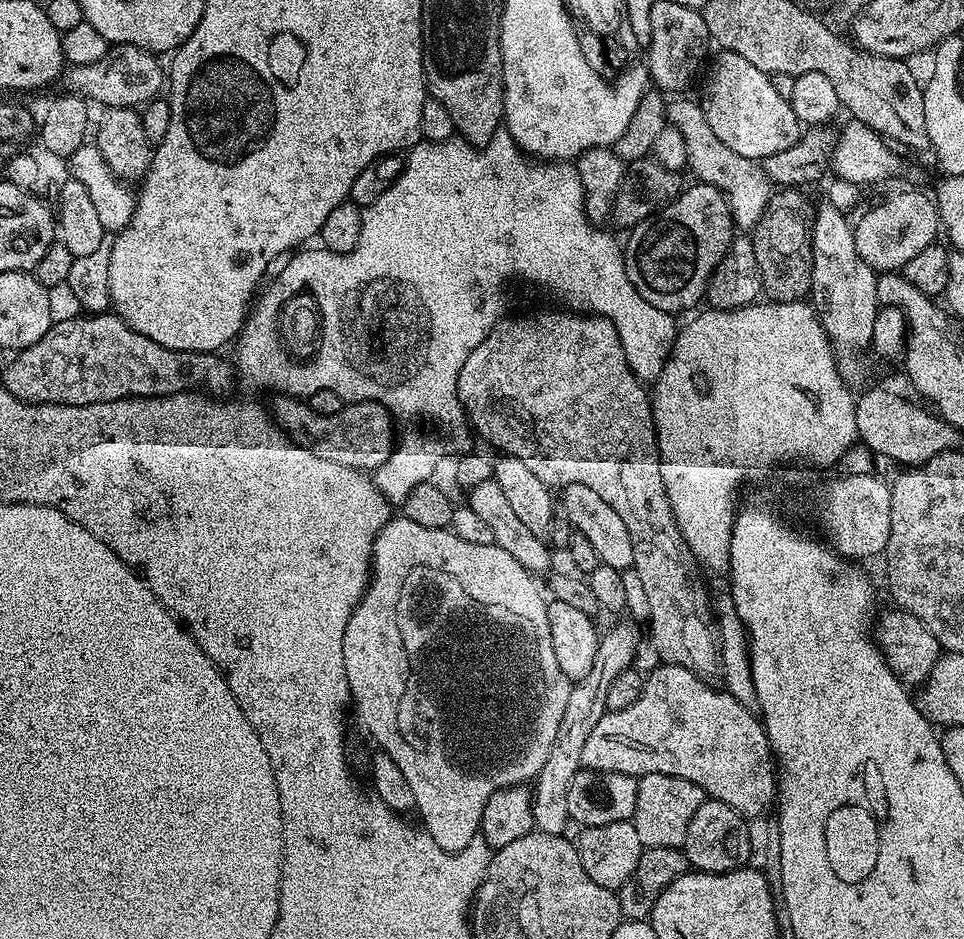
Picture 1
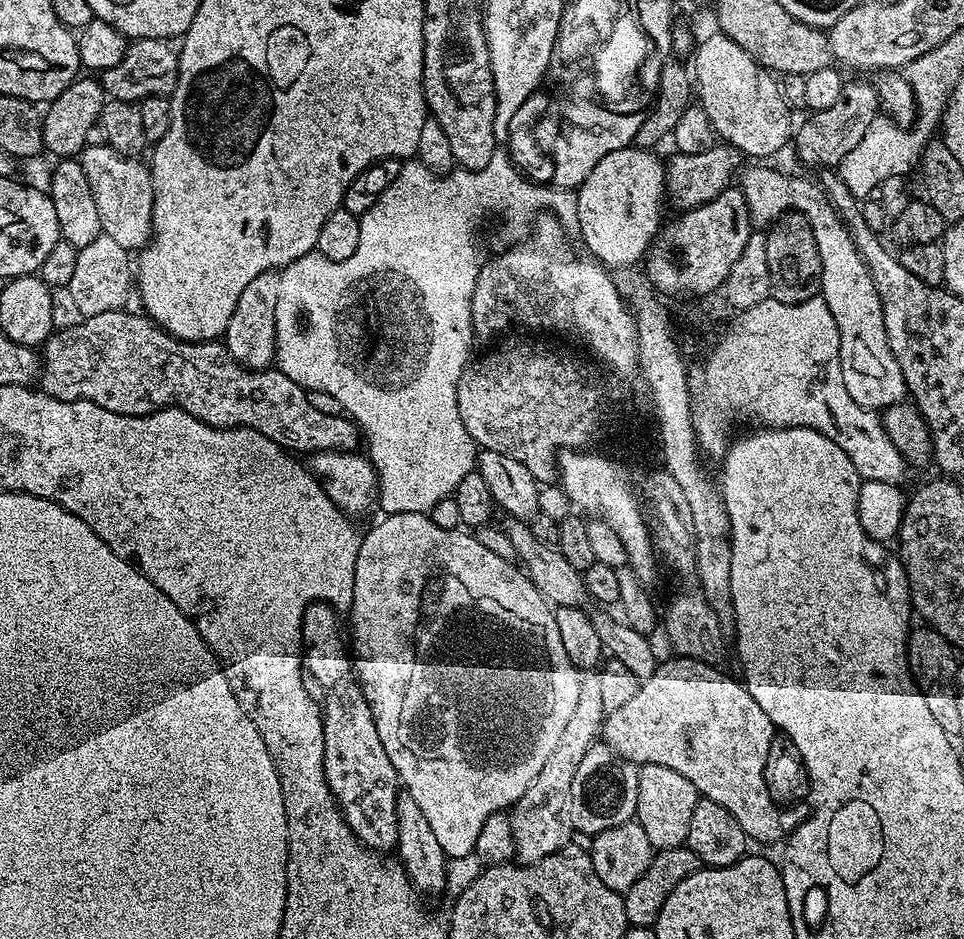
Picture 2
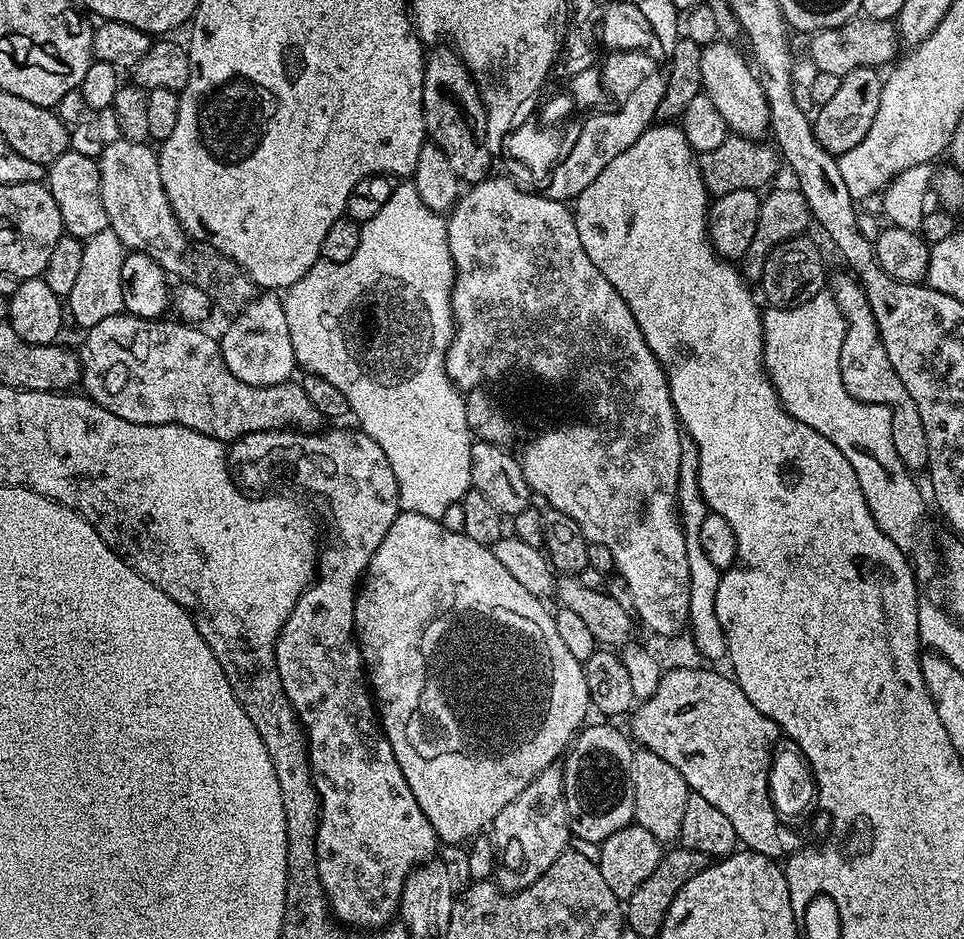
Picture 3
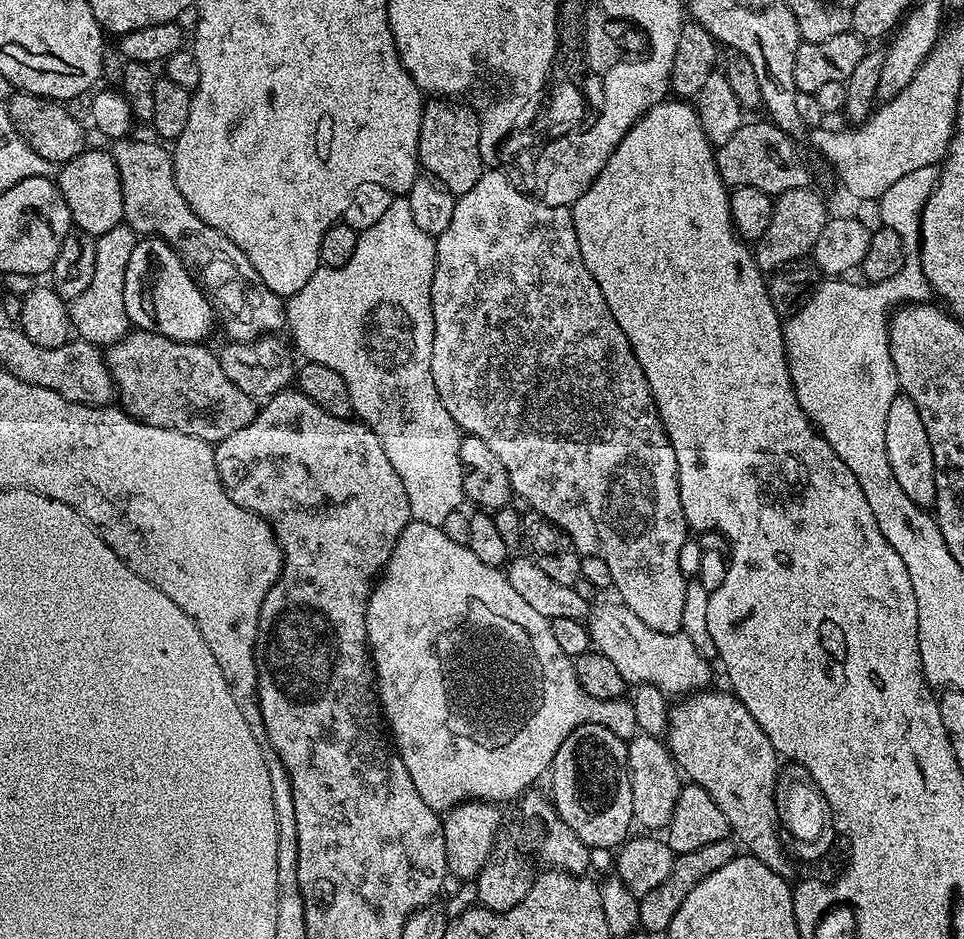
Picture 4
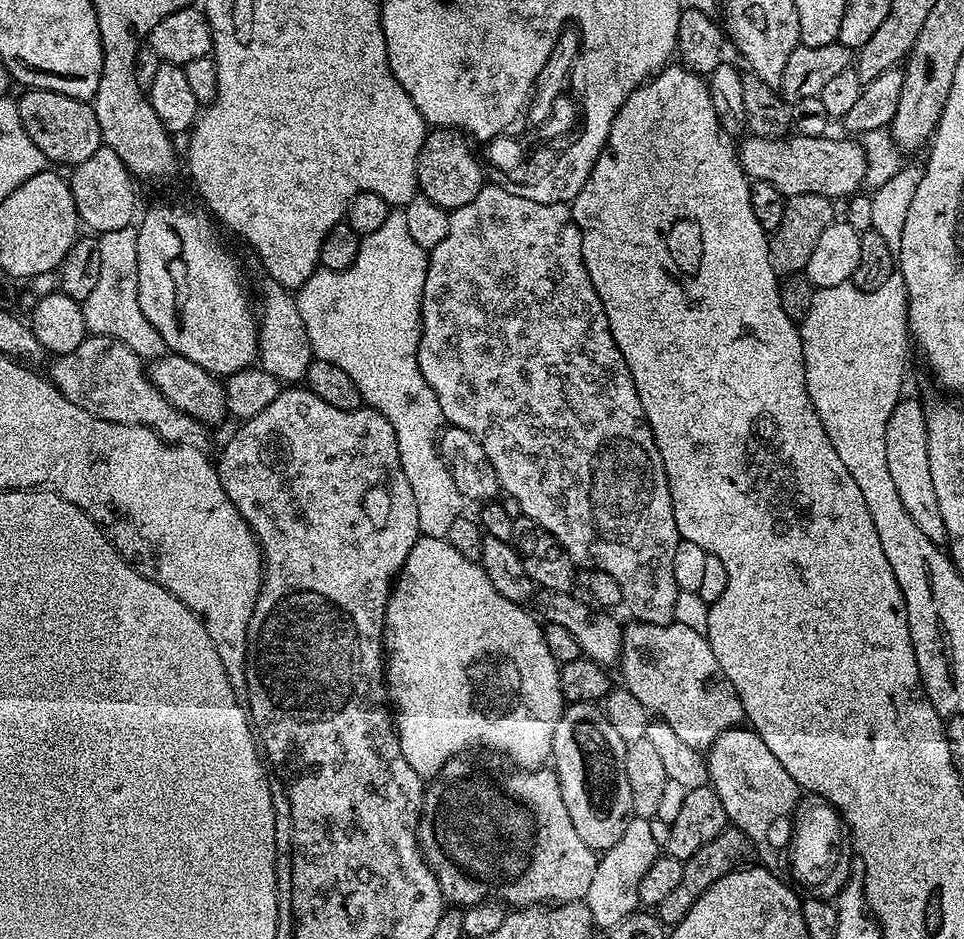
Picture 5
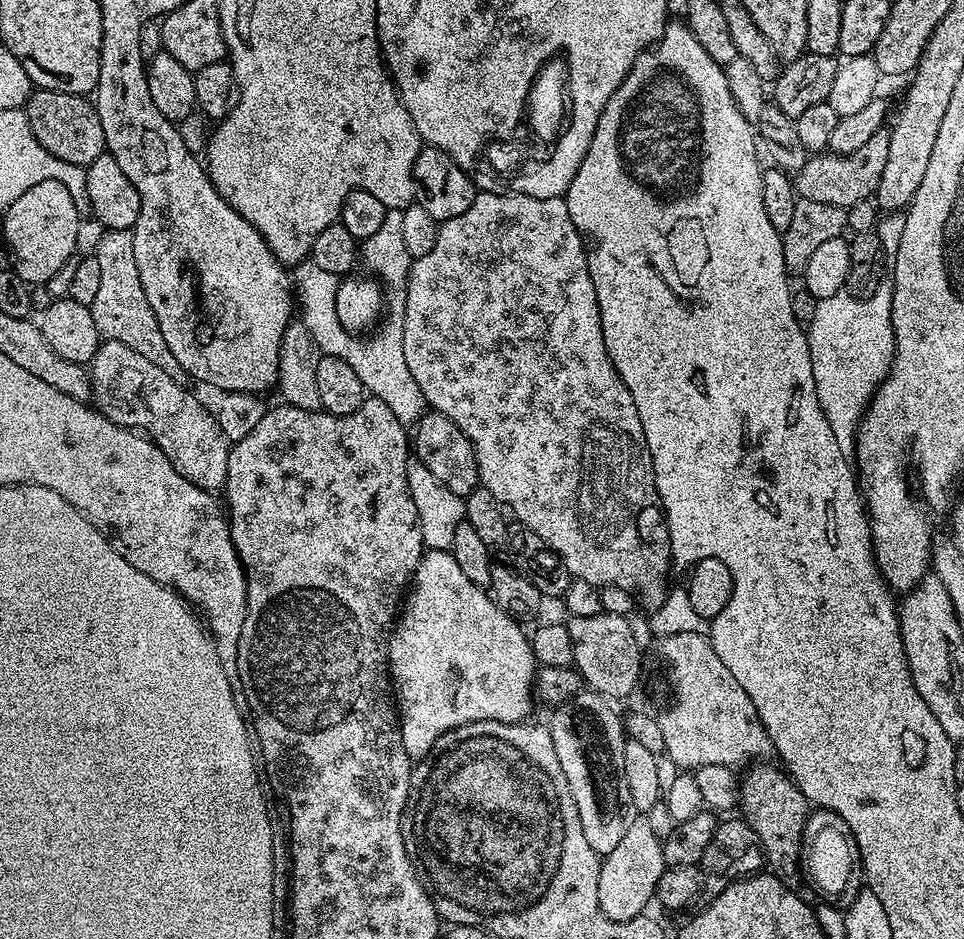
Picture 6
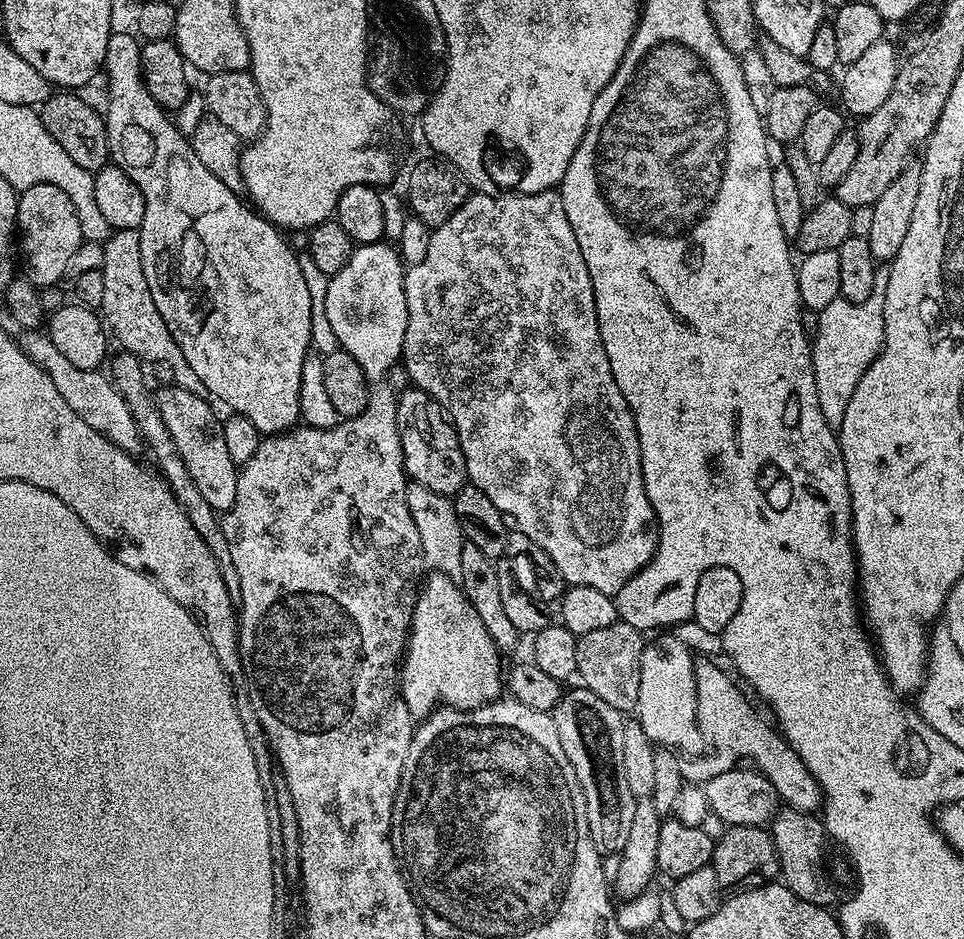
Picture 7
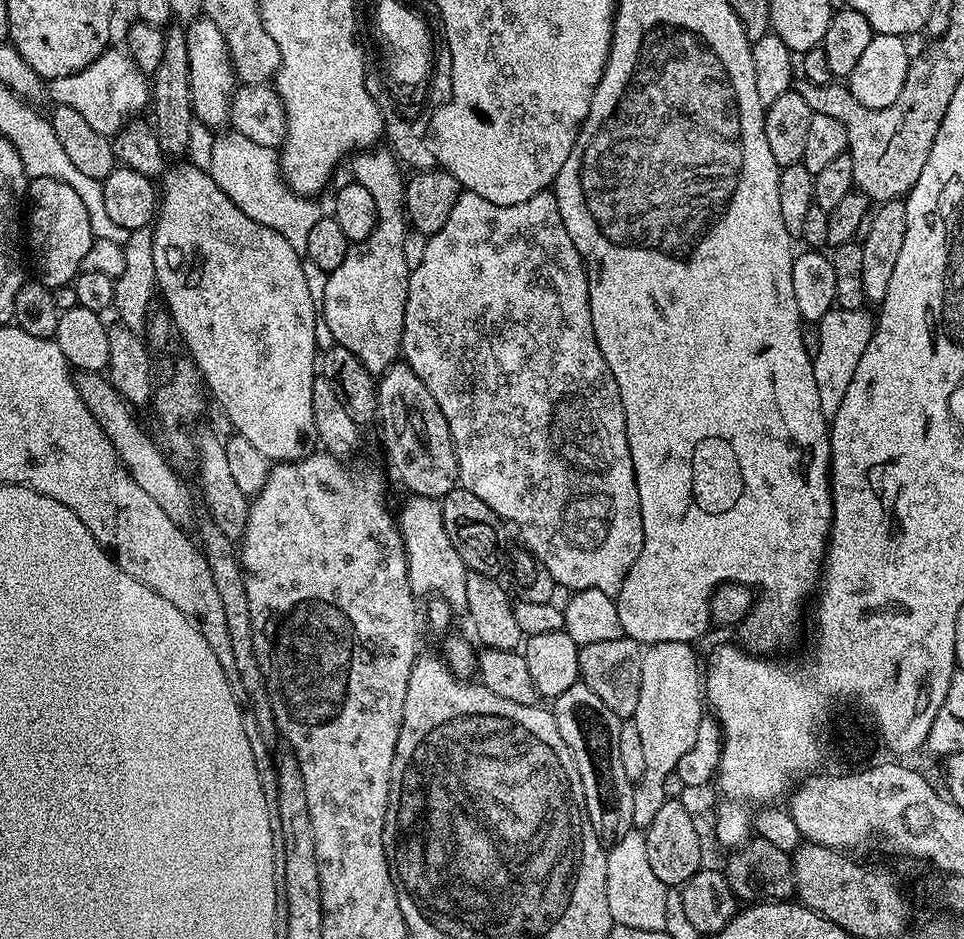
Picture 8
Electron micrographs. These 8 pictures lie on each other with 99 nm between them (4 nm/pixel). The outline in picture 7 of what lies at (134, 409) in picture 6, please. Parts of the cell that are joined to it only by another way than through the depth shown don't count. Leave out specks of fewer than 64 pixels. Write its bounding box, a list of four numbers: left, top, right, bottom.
[154,386,238,514]

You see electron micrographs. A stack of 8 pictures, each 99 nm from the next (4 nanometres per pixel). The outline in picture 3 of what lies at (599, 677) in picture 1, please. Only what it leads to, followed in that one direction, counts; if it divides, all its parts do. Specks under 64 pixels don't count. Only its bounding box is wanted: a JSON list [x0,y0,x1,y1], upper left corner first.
[490,763,570,892]

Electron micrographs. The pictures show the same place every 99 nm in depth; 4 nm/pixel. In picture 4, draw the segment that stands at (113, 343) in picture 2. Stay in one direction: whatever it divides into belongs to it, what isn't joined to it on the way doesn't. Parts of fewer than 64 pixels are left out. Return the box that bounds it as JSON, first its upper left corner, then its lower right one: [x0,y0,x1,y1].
[106,330,258,446]

